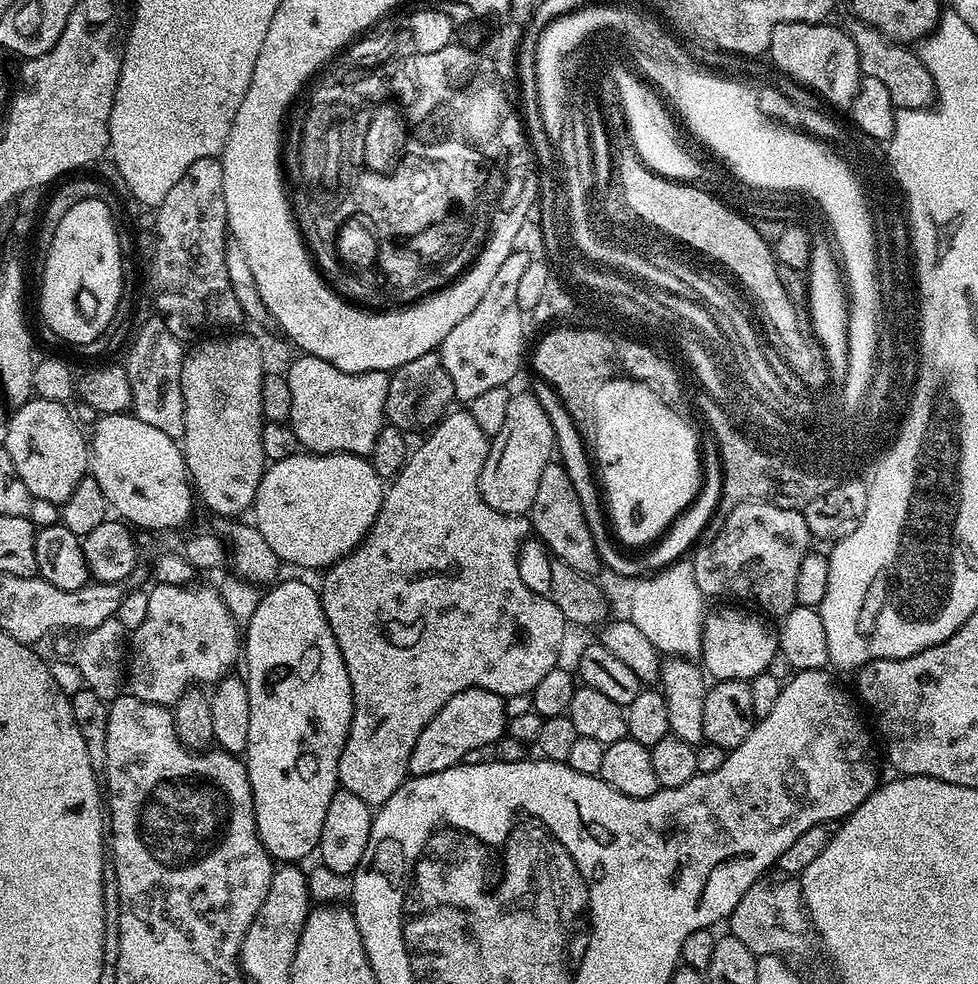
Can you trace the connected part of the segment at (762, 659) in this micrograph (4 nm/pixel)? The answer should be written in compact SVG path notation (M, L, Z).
M724 612L721 616L704 617L704 637L702 638L702 667L713 681L747 680L751 682L758 674L766 672L770 658L778 653L778 632L767 624L767 619L759 615L743 620L736 612Z

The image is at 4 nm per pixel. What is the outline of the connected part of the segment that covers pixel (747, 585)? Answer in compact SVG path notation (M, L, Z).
M758 500L746 501L730 511L716 537L701 543L695 549L696 556L691 557L694 582L698 582L698 590L702 590L705 598L729 596L732 600L741 600L744 604L753 604L754 607L761 608L756 609L761 613L769 612L764 613L769 617L783 618L790 609L797 607L798 566L802 566L802 558L806 558L810 551L811 544L808 543L813 543L813 540L814 537L806 526L806 518L801 509L780 508L778 505Z

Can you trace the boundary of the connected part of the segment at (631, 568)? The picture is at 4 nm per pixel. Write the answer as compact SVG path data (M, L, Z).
M539 378L533 379L533 381L532 388L530 388L531 395L538 398L542 410L546 410L546 418L550 418L550 426L554 430L554 438L556 439L555 455L558 457L558 463L563 466L570 478L570 486L574 486L574 494L578 494L578 502L582 502L582 514L586 514L586 526L590 526L590 534L594 538L594 546L600 555L601 565L605 569L609 568L610 571L617 572L620 576L643 578L651 573L659 572L662 568L667 568L669 564L675 564L687 553L684 551L688 547L691 549L701 539L704 527L715 514L716 504L720 500L720 492L723 486L723 466L720 462L719 446L716 441L712 438L699 441L702 483L700 491L696 494L696 499L676 517L676 521L668 527L667 532L655 544L639 554L629 554L618 547L609 521L606 519L602 492L598 487L597 477L594 475L594 460L590 455L589 445L587 448L583 438L580 437L581 425L574 422L574 418L568 413L562 402L562 398L554 390L554 386L550 386L546 381Z

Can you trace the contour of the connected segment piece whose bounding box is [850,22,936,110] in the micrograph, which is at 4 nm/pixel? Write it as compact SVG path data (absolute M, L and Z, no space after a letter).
M853 23L850 35L858 50L860 71L864 76L878 78L890 93L890 102L897 108L927 108L933 103L936 87L930 78L930 70L920 61L911 47L888 40L878 29L869 24Z

